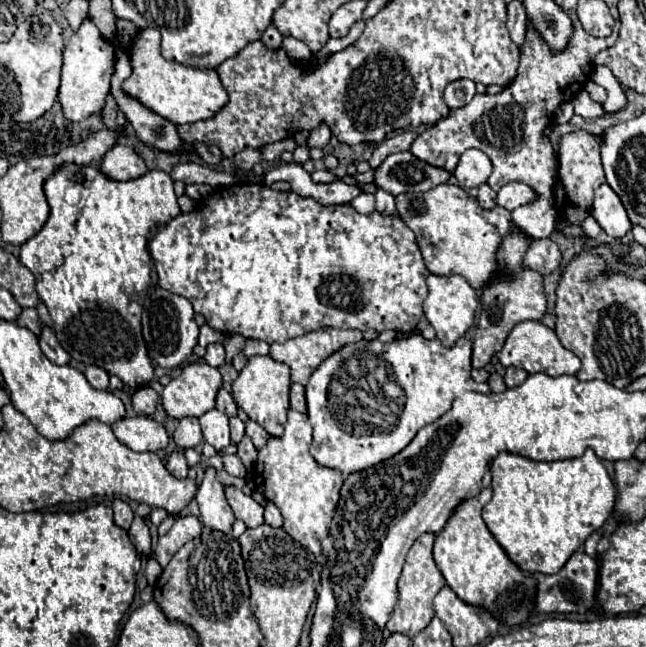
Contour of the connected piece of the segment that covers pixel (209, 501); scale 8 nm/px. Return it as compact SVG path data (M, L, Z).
M209 468L205 472L205 478L197 490L195 496L199 510L201 510L201 522L211 528L211 530L219 530L223 534L229 534L235 522L235 514L225 498L223 492L223 484L217 482L215 478L215 470Z

